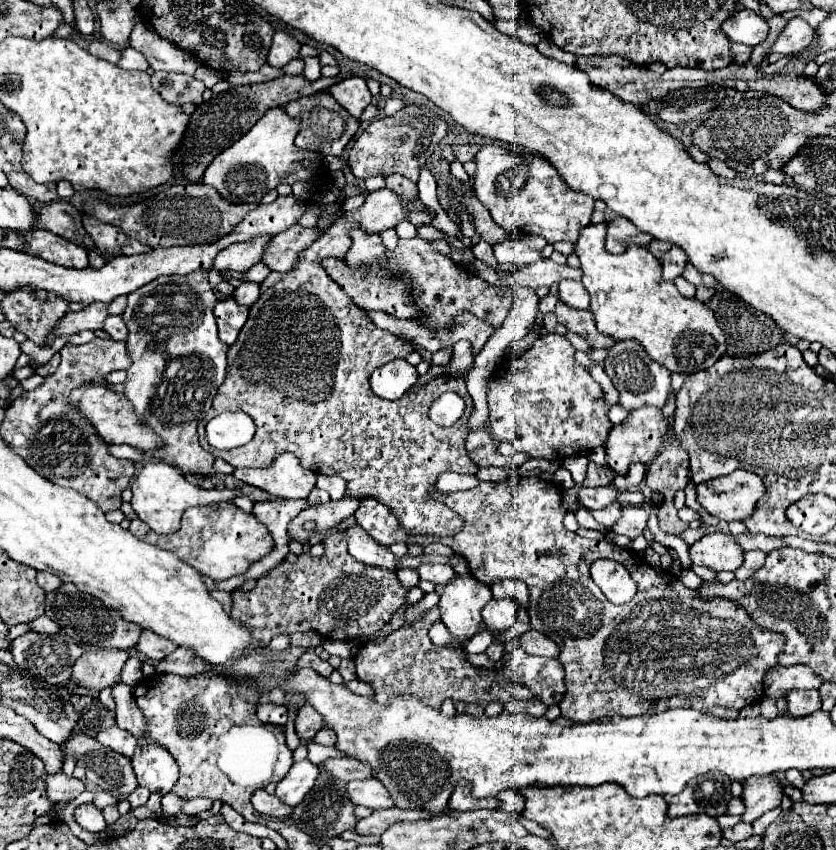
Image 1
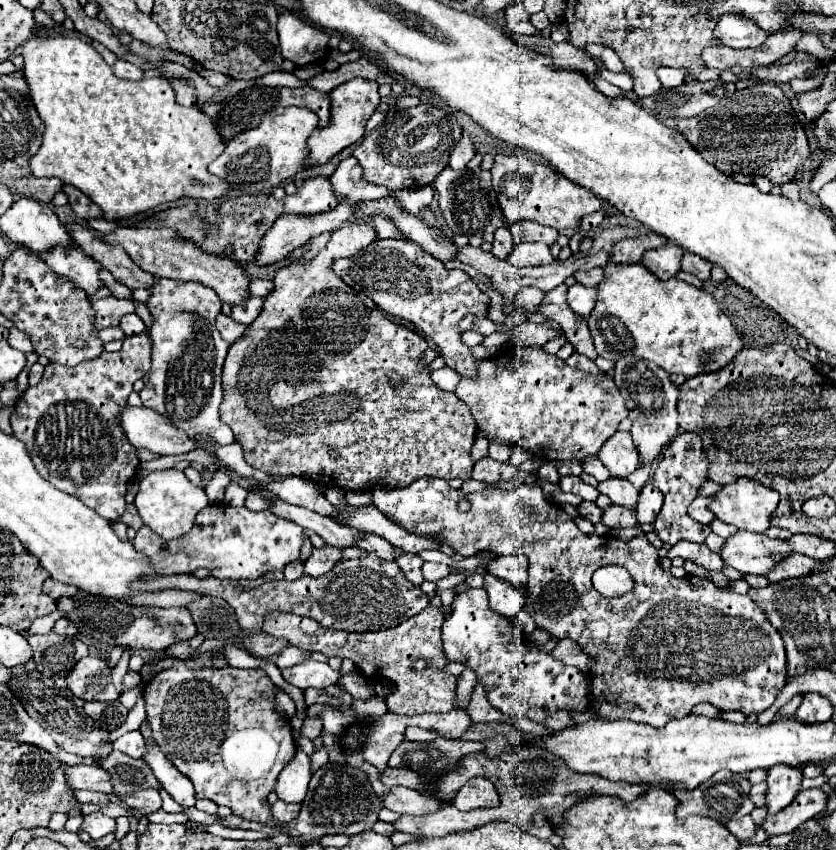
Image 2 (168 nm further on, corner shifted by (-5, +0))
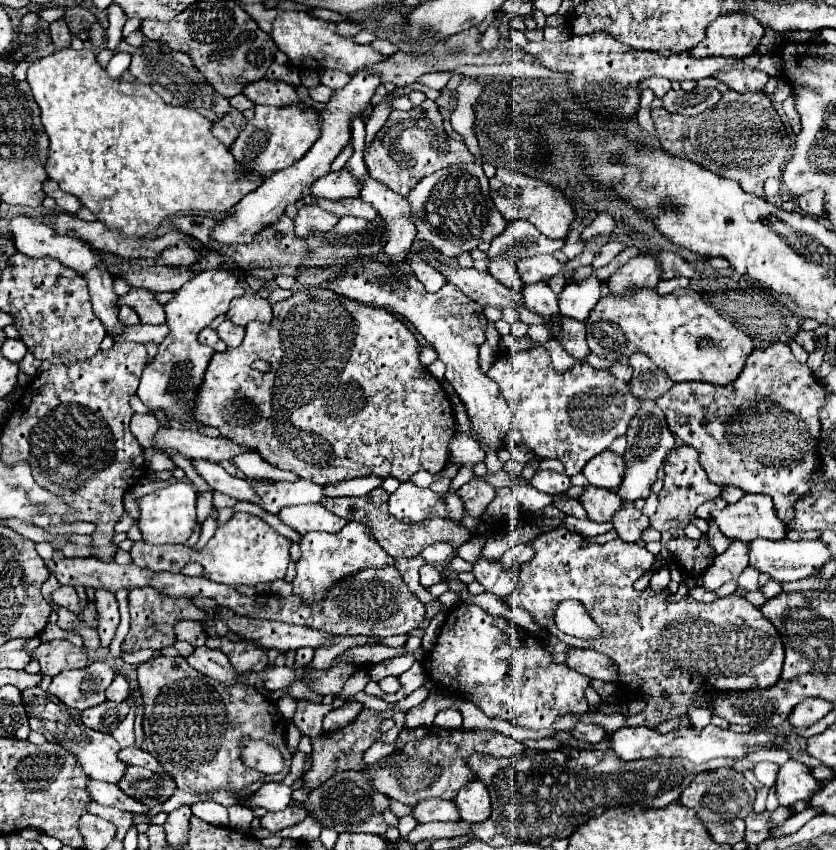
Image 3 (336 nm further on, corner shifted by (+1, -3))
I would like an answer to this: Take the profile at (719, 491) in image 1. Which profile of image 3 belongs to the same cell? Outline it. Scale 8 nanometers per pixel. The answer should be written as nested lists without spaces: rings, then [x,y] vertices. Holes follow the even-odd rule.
[[[744,494],[724,510],[714,510],[712,520],[724,536],[742,542],[750,542],[750,538],[782,540],[786,536],[786,526],[774,514],[772,498],[764,494]]]

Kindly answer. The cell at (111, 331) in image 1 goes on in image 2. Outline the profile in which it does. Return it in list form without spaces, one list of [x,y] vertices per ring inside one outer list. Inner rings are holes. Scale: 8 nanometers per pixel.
[[[132,313],[132,315],[124,315],[122,321],[120,321],[120,327],[124,329],[126,335],[138,335],[138,333],[146,331],[144,321],[142,321],[138,315],[134,315],[134,313]]]

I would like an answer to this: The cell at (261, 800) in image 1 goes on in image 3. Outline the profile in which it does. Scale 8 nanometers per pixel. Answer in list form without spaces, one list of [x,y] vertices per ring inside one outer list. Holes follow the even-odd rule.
[[[288,806],[280,812],[266,812],[266,816],[260,820],[264,828],[268,830],[282,830],[288,826],[294,826],[306,818],[306,810],[302,806]]]

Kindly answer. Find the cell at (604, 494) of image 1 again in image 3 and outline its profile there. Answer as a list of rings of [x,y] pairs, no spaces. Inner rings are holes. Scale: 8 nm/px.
[[[538,470],[536,476],[530,480],[530,484],[546,494],[566,494],[570,490],[570,476],[560,472],[542,472]]]

